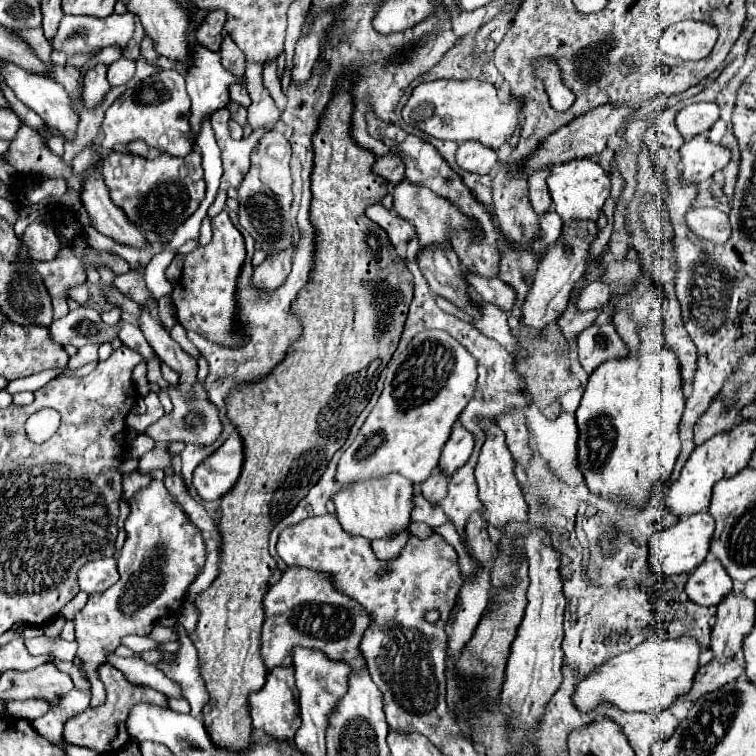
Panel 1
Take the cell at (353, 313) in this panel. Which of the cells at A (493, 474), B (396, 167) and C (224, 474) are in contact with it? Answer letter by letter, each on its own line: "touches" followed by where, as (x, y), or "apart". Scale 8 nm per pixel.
A: apart
B: touches (373, 172)
C: touches (241, 465)

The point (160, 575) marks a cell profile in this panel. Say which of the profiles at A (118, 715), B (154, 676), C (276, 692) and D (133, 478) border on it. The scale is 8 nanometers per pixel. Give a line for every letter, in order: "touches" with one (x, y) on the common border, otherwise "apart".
A: touches (101, 683)
B: touches (106, 653)
C: apart
D: touches (139, 489)

